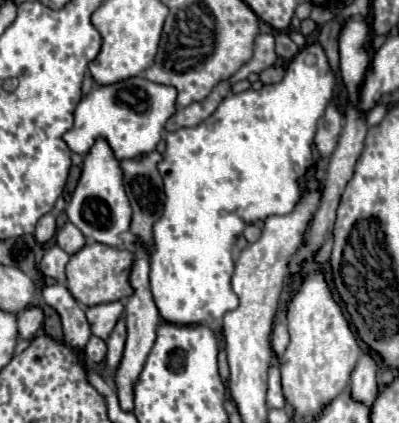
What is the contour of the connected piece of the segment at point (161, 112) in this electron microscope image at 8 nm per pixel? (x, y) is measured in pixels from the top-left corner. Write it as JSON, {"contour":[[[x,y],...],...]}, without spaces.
{"contour":[[[144,76],[128,78],[110,86],[94,86],[92,92],[76,106],[74,126],[66,132],[64,142],[76,154],[86,154],[96,138],[106,138],[118,160],[134,158],[156,150],[166,120],[176,112],[176,92],[170,86],[154,84]]]}

